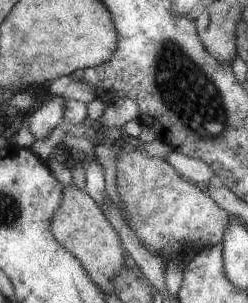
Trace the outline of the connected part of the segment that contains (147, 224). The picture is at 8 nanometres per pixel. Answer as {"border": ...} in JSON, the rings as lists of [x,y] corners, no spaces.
{"border":[[[135,146],[130,152],[119,152],[116,188],[119,198],[125,203],[129,226],[145,246],[153,246],[160,255],[165,245],[176,240],[182,240],[182,246],[171,259],[192,244],[203,248],[224,242],[231,215],[202,186],[183,178],[165,159],[149,157]]]}

